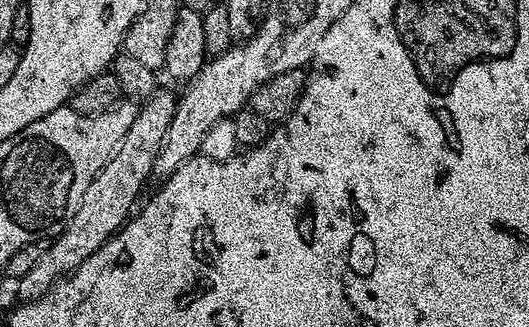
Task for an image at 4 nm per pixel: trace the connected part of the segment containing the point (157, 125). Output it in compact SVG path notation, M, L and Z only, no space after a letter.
M152 94L147 97L148 100L140 108L140 113L132 120L132 125L125 130L124 136L119 137L118 143L115 145L111 156L104 162L103 168L97 172L96 177L90 182L90 186L86 186L84 192L79 193L77 206L73 209L73 214L68 221L65 229L61 229L54 241L47 243L42 249L32 269L17 279L18 300L25 303L33 303L37 297L44 295L49 288L53 287L57 281L64 279L65 276L71 275L75 270L119 229L123 227L124 221L127 219L126 212L131 208L132 203L136 200L136 195L140 192L140 187L144 184L144 179L154 172L156 156L160 153L160 147L164 144L165 138L168 136L168 127L176 113L178 103L177 97L172 96L156 96Z

